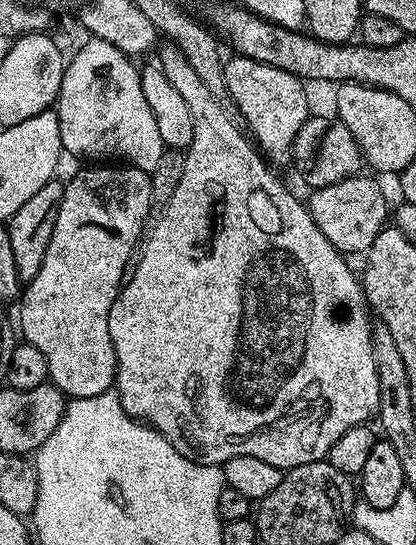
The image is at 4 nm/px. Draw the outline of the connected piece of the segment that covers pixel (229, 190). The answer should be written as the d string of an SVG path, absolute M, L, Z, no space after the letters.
M164 41L158 47L158 54L160 72L165 80L169 80L169 84L173 84L173 88L177 88L177 92L181 92L189 108L189 116L193 120L193 140L185 151L185 172L181 172L177 192L173 192L171 199L162 207L163 215L159 223L150 227L129 277L116 296L113 308L109 308L109 336L113 340L115 353L114 389L119 395L119 407L125 408L127 415L136 422L142 422L144 426L165 436L165 440L169 440L169 444L173 444L181 456L206 466L222 467L223 463L233 460L233 456L257 456L257 460L265 460L265 464L273 464L286 472L301 464L324 461L329 448L337 444L337 439L344 432L349 432L349 428L354 426L370 423L379 409L377 364L373 360L371 339L373 318L369 313L367 298L363 295L362 281L356 271L355 274L351 271L347 263L350 261L340 254L336 246L329 244L329 240L325 240L304 199L302 202L274 174L276 171L265 161L244 127L233 117L232 111L227 111L221 99L205 88L201 76L197 76L189 60L185 60L185 52L171 42Z

